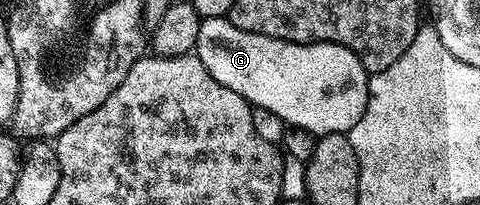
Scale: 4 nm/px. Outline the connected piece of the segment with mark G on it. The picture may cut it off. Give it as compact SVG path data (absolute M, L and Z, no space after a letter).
M225 16L205 18L200 26L196 54L200 62L228 90L236 90L254 108L272 110L282 119L283 125L303 128L315 136L327 136L333 132L349 133L366 109L370 97L368 73L362 57L339 44L298 44L294 40L277 40L264 34L252 34L232 26Z

